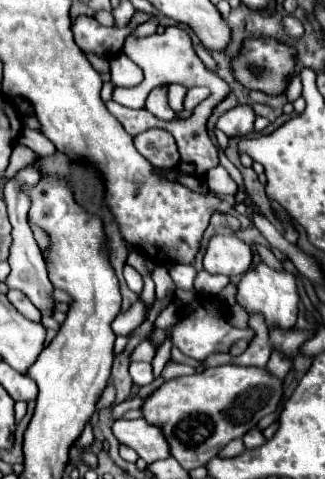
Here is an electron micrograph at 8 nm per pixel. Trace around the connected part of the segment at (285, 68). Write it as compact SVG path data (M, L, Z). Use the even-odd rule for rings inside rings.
M272 37L244 39L242 49L238 51L238 55L230 59L230 69L232 69L234 79L242 87L256 89L256 91L262 91L266 95L280 95L288 87L288 79L294 73L294 67L296 67L296 49L292 45L288 45L288 43L280 43L278 39L272 39ZM252 65L260 65L264 69L262 75L254 75L250 71Z

